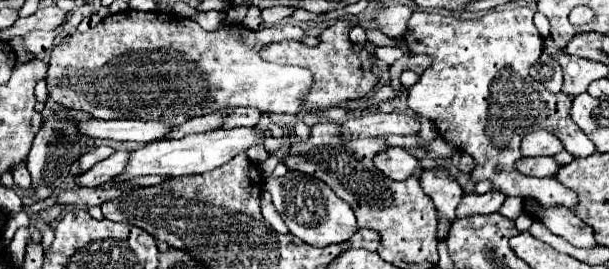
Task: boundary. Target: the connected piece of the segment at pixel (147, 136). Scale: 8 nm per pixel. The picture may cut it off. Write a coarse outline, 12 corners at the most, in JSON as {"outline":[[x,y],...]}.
{"outline":[[146,121],[82,123],[82,133],[114,141],[150,143],[170,127]]}

